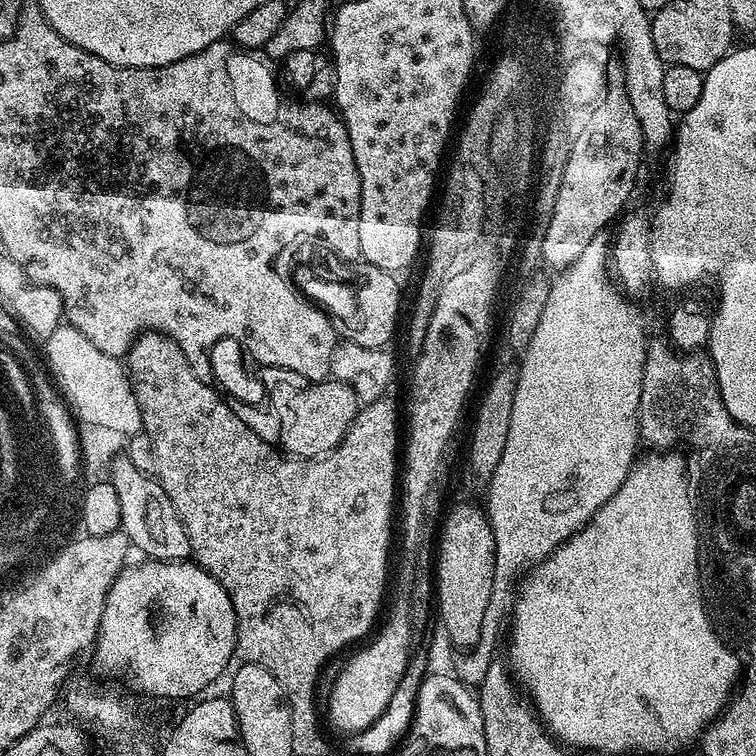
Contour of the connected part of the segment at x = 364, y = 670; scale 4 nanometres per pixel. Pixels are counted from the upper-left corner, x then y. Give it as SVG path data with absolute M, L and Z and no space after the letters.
M400 612L394 613L389 618L388 625L380 633L377 631L363 645L365 648L361 652L354 653L345 662L344 669L337 674L336 681L332 684L332 693L328 696L328 716L338 731L344 732L343 734L364 731L386 710L387 703L393 697L407 668L410 642L414 638L412 628L413 621L407 615L404 617Z

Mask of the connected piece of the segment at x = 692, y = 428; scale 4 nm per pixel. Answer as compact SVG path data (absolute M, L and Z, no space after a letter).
M663 339L647 345L640 399L640 439L652 450L676 450L685 444L700 452L716 454L722 442L738 435L740 425L732 419L720 397L716 368L700 350L677 350Z

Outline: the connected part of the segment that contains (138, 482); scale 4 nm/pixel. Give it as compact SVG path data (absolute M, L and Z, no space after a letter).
M127 454L113 455L111 459L110 482L119 498L120 528L126 533L129 543L149 559L185 561L192 550L189 536L159 480L155 475L138 470Z

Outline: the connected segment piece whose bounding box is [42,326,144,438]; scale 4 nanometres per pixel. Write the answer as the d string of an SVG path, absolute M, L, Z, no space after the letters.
M62 326L58 330L54 330L54 334L50 334L50 338L43 341L42 348L44 348L42 352L46 357L47 369L54 379L56 387L62 393L67 407L76 416L80 415L86 423L93 424L96 428L117 432L121 438L134 436L143 429L142 414L138 410L138 402L132 392L132 382L126 375L125 365L117 357L102 354L102 350L98 350L98 346L94 346L94 342L90 342L90 338L86 338L86 334L82 334L77 328L71 326Z

